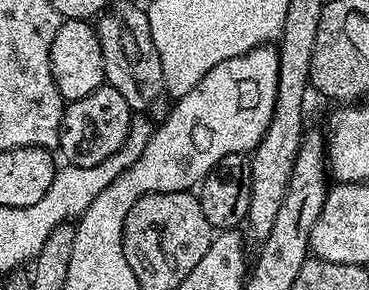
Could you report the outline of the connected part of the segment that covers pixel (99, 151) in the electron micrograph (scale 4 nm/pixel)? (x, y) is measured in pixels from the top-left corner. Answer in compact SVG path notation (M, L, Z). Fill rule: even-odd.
M110 86L99 87L81 99L71 100L65 106L64 116L60 122L60 141L58 151L65 155L67 162L74 167L98 165L98 161L106 161L112 153L118 153L128 134L132 131L134 113L130 105L122 98L118 89Z

